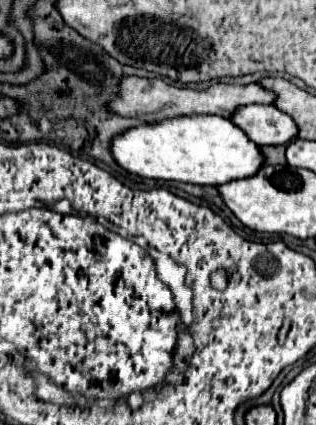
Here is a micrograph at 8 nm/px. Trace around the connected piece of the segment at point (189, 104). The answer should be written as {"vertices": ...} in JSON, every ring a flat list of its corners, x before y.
{"vertices":[[122,76,120,78,120,90,112,104,108,104,110,112,116,112,118,116,136,118,142,122,158,122,170,116,180,114,218,114,224,118,230,118,230,114,242,106,242,104,272,104,274,94,266,92,260,84,222,84,216,82,206,90,194,90,194,88,178,88,172,84,166,84,160,78,140,78,140,76]]}

